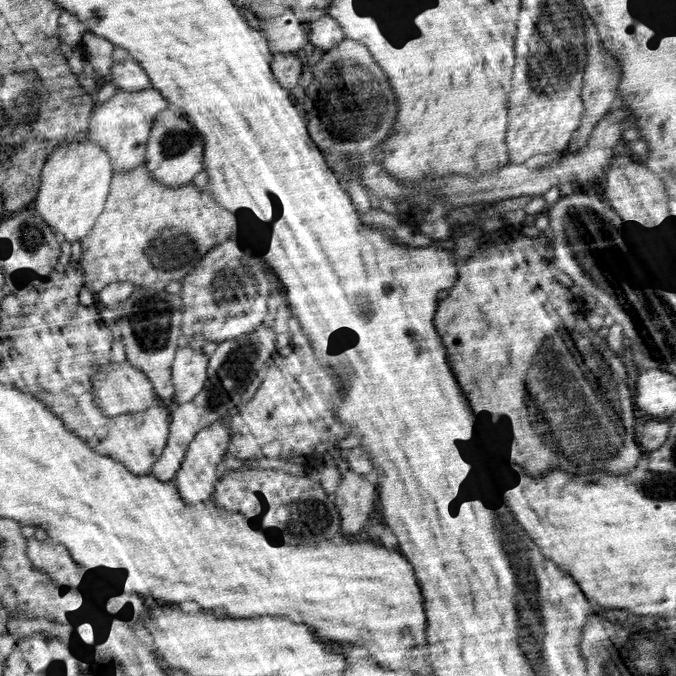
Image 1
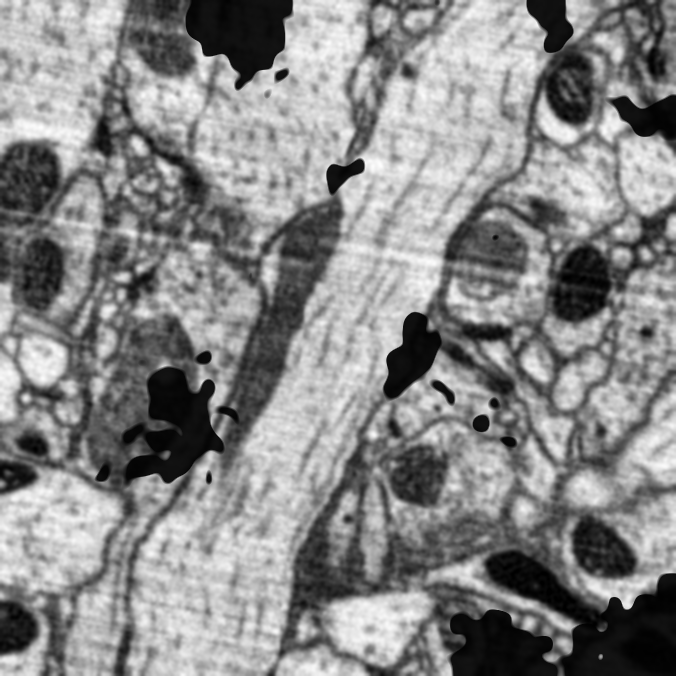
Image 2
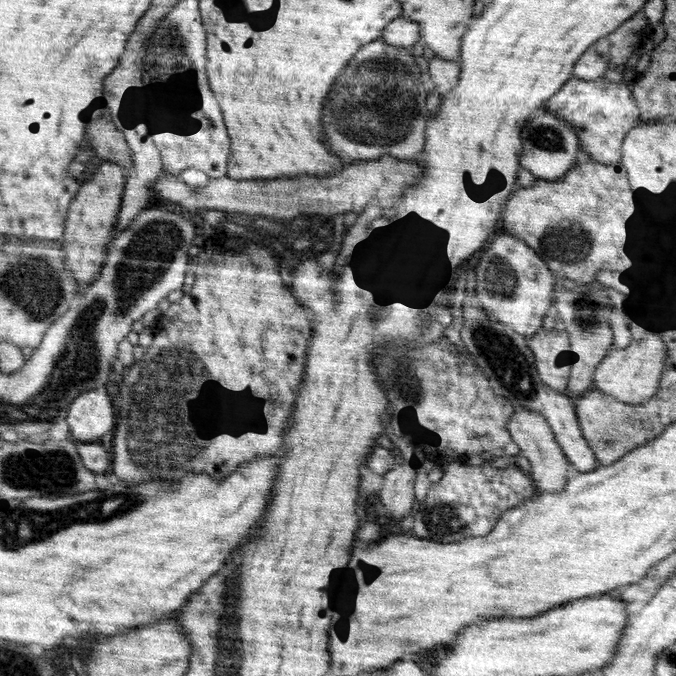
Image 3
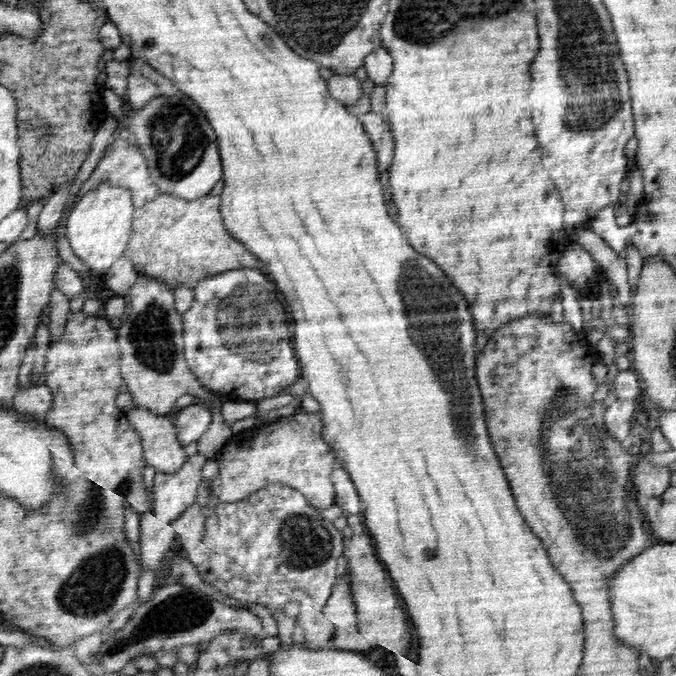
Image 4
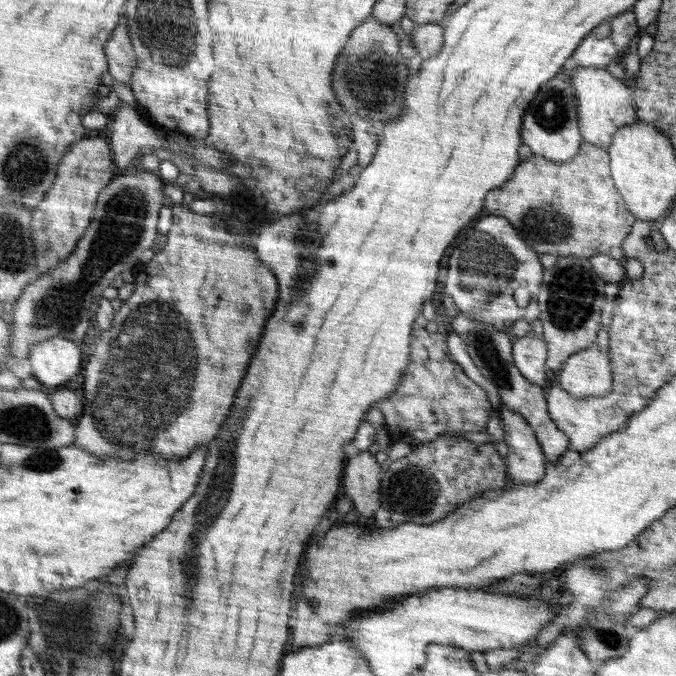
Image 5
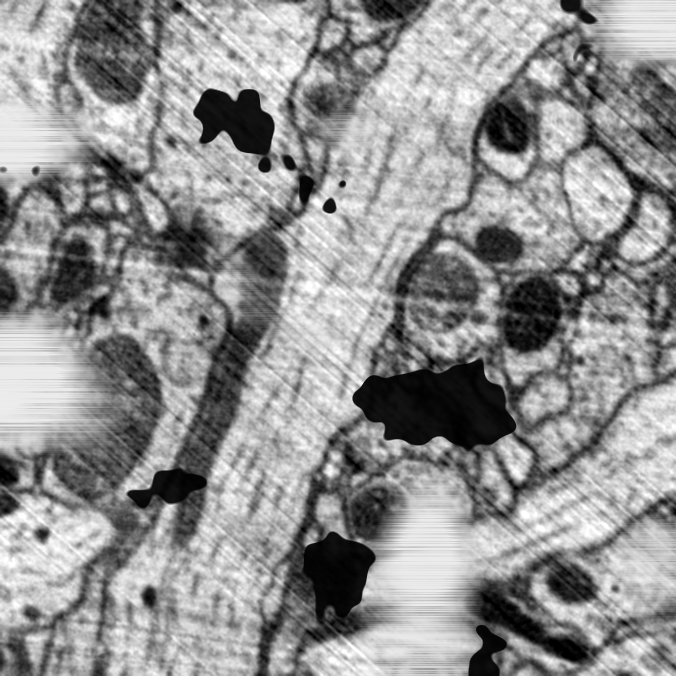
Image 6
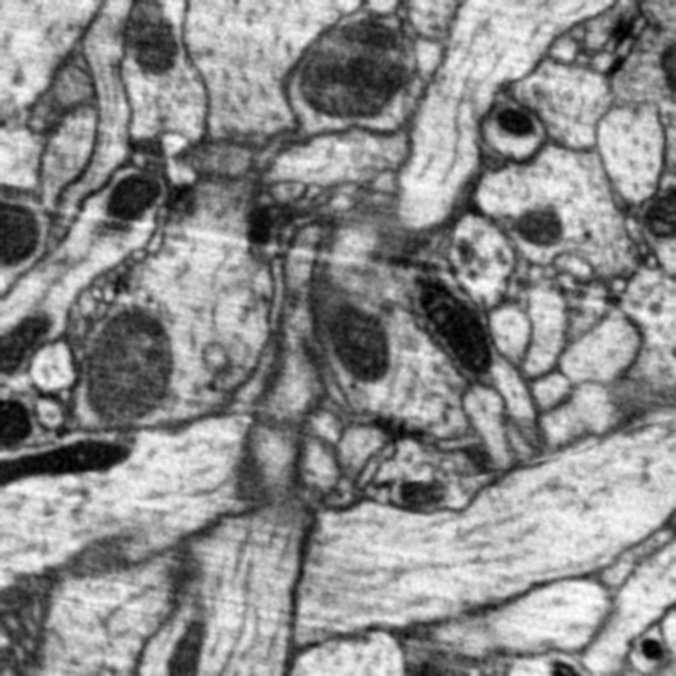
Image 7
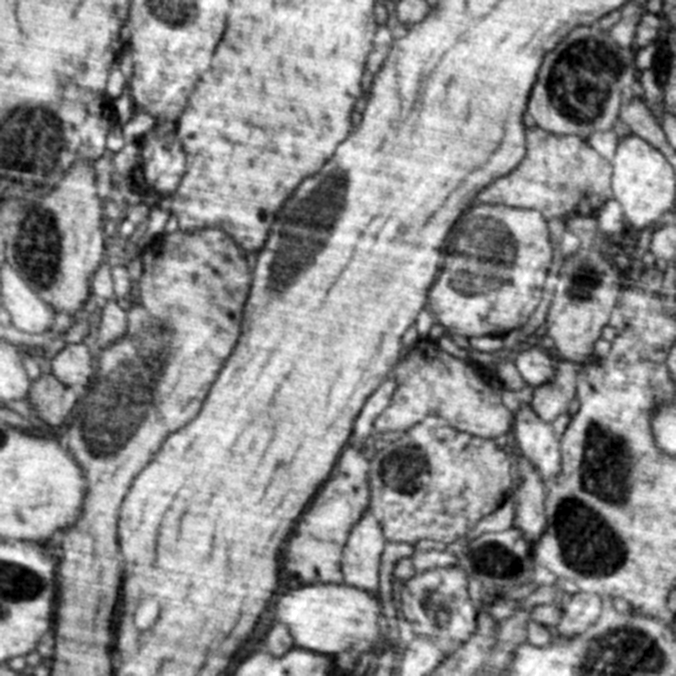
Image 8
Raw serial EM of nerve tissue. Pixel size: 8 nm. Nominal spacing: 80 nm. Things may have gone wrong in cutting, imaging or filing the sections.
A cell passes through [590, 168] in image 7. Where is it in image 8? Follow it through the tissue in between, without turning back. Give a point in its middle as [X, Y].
[562, 175]

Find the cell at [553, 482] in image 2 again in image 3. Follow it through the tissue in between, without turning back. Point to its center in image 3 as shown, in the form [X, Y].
[549, 467]

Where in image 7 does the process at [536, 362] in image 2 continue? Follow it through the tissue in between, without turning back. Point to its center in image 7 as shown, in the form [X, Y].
[511, 330]

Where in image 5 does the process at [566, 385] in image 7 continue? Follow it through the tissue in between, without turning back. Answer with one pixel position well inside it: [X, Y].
[658, 332]

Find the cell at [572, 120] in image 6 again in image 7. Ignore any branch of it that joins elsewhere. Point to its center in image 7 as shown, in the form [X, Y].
[570, 99]

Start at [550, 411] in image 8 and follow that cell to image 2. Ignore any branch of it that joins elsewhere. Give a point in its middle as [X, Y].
[569, 390]

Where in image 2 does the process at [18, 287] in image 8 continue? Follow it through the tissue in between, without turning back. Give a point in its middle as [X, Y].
[46, 360]

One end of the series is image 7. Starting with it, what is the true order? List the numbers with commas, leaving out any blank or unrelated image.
7, 3, 1, 5, 6, 2, 4, 8

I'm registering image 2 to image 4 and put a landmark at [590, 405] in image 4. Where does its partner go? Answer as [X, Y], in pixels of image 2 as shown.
[141, 338]

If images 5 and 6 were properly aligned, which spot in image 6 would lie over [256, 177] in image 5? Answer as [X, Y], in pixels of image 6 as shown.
[208, 209]

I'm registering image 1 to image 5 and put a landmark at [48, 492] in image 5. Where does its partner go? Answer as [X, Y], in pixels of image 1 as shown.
[669, 520]

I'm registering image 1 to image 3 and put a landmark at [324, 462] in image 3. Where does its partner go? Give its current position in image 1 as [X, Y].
[425, 455]

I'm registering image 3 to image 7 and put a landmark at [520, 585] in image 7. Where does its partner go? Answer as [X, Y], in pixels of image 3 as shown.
[548, 607]

